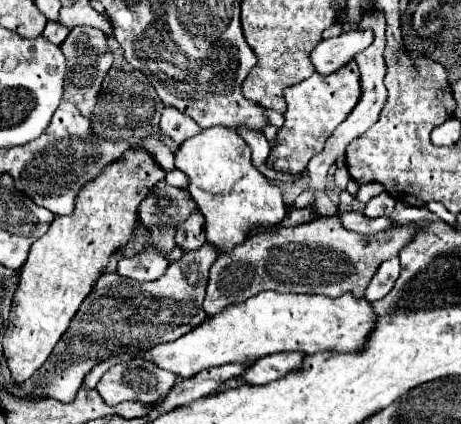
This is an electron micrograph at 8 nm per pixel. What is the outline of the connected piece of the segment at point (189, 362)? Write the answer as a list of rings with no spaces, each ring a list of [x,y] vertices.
[[[269,290],[225,308],[217,316],[207,318],[201,326],[193,328],[189,334],[181,336],[177,342],[159,344],[141,356],[181,378],[193,378],[201,370],[213,366],[255,362],[267,354],[283,350],[299,350],[303,354],[325,350],[351,354],[363,350],[365,338],[369,338],[375,322],[377,316],[371,310],[371,302],[357,300],[351,294],[327,298],[315,294],[279,294]]]

